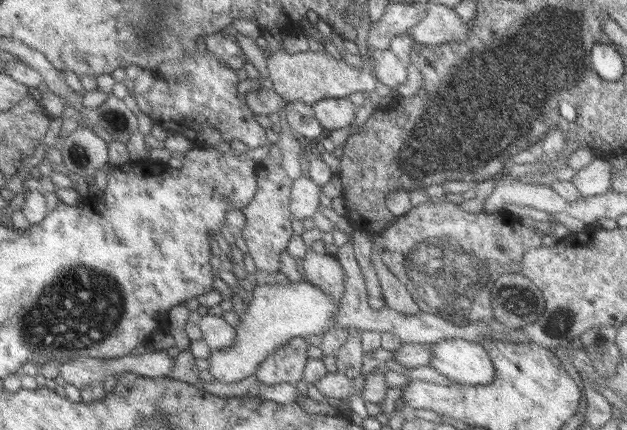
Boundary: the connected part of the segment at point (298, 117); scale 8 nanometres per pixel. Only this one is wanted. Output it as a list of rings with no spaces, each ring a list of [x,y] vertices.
[[[293,101],[286,110],[286,120],[293,132],[297,132],[310,142],[316,142],[327,136],[325,128],[313,118],[310,105]]]

